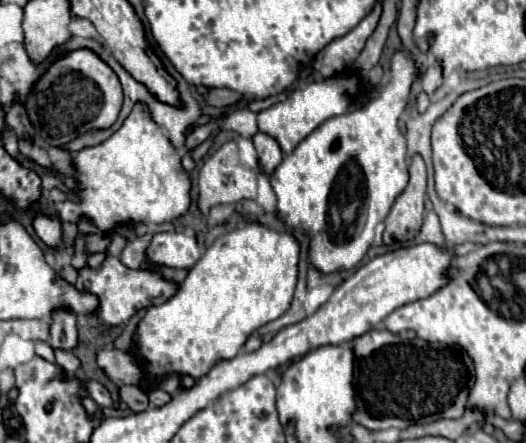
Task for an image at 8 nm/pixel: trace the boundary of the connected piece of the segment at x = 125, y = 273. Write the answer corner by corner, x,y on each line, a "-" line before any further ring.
107,257
97,269
91,269
87,265
81,267
75,287
81,291
89,291
89,293
99,297
101,305
99,305
97,317
111,327
125,323
139,309
147,309
149,305
161,305
163,301
169,301
179,289
177,283
163,279
159,273
155,273
151,269
129,269
129,267
125,267
119,261
119,257

